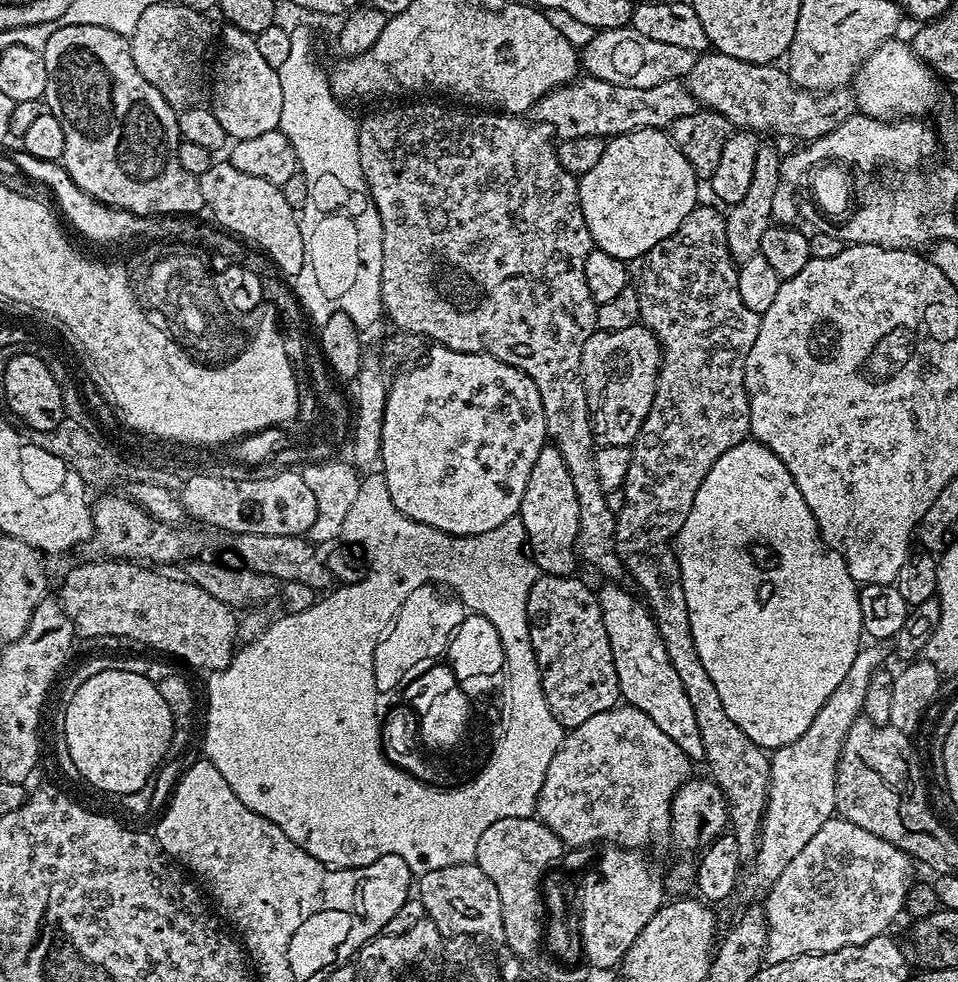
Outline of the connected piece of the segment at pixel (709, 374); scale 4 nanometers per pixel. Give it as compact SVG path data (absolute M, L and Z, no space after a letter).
M697 206L684 219L682 226L678 226L678 230L674 234L670 234L670 238L658 242L658 246L646 250L646 254L642 254L638 259L631 261L630 264L630 284L638 294L641 321L644 327L651 330L658 338L661 354L660 373L654 390L654 402L650 406L650 414L646 414L646 422L642 422L642 430L638 430L636 439L630 445L632 457L630 458L630 466L626 470L626 478L622 489L624 505L622 510L616 513L616 552L620 555L621 562L624 563L627 575L630 578L632 576L637 586L640 587L638 589L639 593L646 601L649 610L652 611L652 617L656 620L658 634L662 634L666 654L670 654L670 662L674 662L674 670L678 670L678 679L682 682L683 688L686 689L686 698L690 698L690 706L694 709L694 719L698 721L698 734L702 734L703 763L708 764L707 775L722 789L724 798L728 801L730 835L738 842L741 857L751 858L756 855L756 849L760 847L760 823L766 810L768 787L770 786L770 756L765 749L759 748L753 740L746 738L746 734L742 734L742 730L738 725L730 719L730 714L726 714L726 706L722 706L722 698L718 695L718 689L714 687L714 681L710 679L710 674L706 674L706 666L702 666L702 662L698 658L698 646L694 646L694 634L690 630L690 614L686 610L686 594L682 594L682 578L680 577L679 567L673 566L671 563L669 563L670 565L660 564L655 550L652 549L658 547L659 544L666 543L667 540L669 543L675 537L678 526L684 523L688 508L694 502L694 494L698 494L698 486L702 486L710 466L714 466L714 462L718 462L718 458L722 458L722 454L726 454L726 450L738 446L742 441L749 439L750 436L750 406L748 405L748 395L744 385L744 367L746 366L746 358L750 354L750 346L754 346L754 338L758 338L761 313L750 310L750 306L746 306L746 302L742 302L742 294L738 294L738 265L732 259L726 242L725 213L719 207L716 208Z

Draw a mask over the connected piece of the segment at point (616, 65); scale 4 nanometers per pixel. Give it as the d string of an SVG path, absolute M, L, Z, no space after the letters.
M629 26L596 32L593 40L582 49L582 68L594 80L631 88L649 88L687 77L696 57L695 52L666 42L654 42L654 38L646 38L646 34L638 34L638 30Z

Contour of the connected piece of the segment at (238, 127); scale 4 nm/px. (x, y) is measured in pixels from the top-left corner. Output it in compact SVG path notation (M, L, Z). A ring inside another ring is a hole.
M225 27L224 53L220 56L220 65L216 68L216 81L211 81L210 107L218 118L222 130L226 130L229 139L245 140L256 138L267 132L275 132L282 118L282 82L277 69L265 62L258 54L258 46L253 33L240 28Z

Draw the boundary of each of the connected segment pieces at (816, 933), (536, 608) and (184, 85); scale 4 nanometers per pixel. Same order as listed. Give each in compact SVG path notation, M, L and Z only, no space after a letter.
M841 818L827 820L806 842L798 858L786 866L783 876L767 893L762 907L768 923L768 937L764 947L767 963L777 964L799 956L816 956L819 952L842 950L846 946L858 946L870 942L870 938L883 936L896 920L896 915L904 912L904 899L914 881L913 861L890 842L876 837L868 830Z
M576 574L537 575L534 586L530 586L530 598L526 602L530 642L538 658L542 674L542 690L546 694L546 702L550 702L550 714L554 714L554 718L558 718L558 722L566 730L582 726L582 722L594 718L594 714L602 714L602 710L617 707L621 699L618 670L614 670L610 638L606 638L606 626L602 626L600 597L593 589L591 592L578 577Z
M158 2L154 6L142 10L142 18L138 18L138 22L134 26L130 37L134 66L138 70L138 74L142 74L142 78L146 78L146 82L150 82L150 86L154 86L154 90L158 90L158 94L162 94L162 98L166 98L166 102L171 108L177 110L195 108L201 103L200 95L203 92L205 95L204 55L207 54L208 43L212 40L212 28L208 25L208 18L198 9L182 6L178 2L172 2L172 4Z

